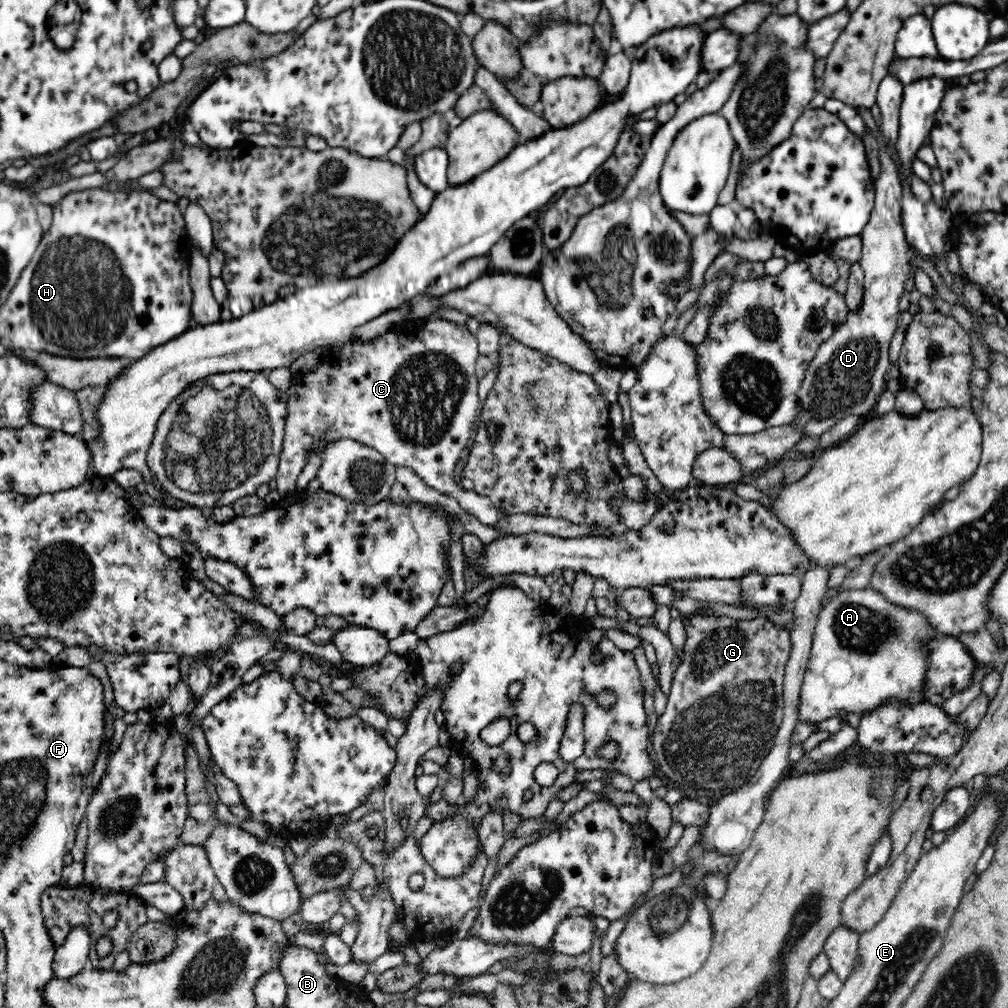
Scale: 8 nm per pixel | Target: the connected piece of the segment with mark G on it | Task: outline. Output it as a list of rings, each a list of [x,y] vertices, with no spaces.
[[[698,612],[681,618],[686,629],[686,646],[680,665],[674,668],[672,684],[667,696],[667,705],[662,716],[656,722],[656,728],[652,734],[652,748],[657,753],[657,762],[663,774],[672,782],[678,782],[682,787],[702,788],[704,790],[725,790],[726,788],[740,788],[746,784],[760,766],[762,760],[774,746],[774,737],[778,733],[783,722],[784,710],[784,676],[785,667],[791,656],[791,636],[790,633],[780,627],[772,625],[764,617],[754,618],[754,620],[734,620],[728,616],[716,616],[716,612]]]

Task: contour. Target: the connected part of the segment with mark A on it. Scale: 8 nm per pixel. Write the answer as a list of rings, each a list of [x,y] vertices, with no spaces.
[[[870,586],[863,590],[841,591],[818,614],[811,656],[800,689],[797,708],[800,722],[816,725],[849,712],[864,716],[865,712],[891,698],[898,698],[904,703],[924,701],[923,684],[928,666],[926,644],[936,635],[938,631],[934,631],[920,613],[892,605]]]

